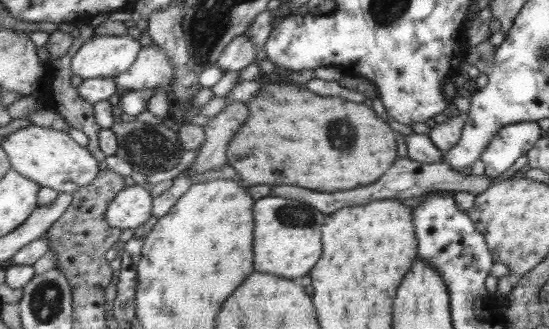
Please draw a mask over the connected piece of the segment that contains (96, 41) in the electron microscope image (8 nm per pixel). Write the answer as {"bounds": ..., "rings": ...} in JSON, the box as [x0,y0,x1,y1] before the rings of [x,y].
{"bounds":[71,33,142,79],"rings":[[[128,33],[93,36],[71,57],[72,74],[83,79],[114,77],[134,63],[142,45]]]}

